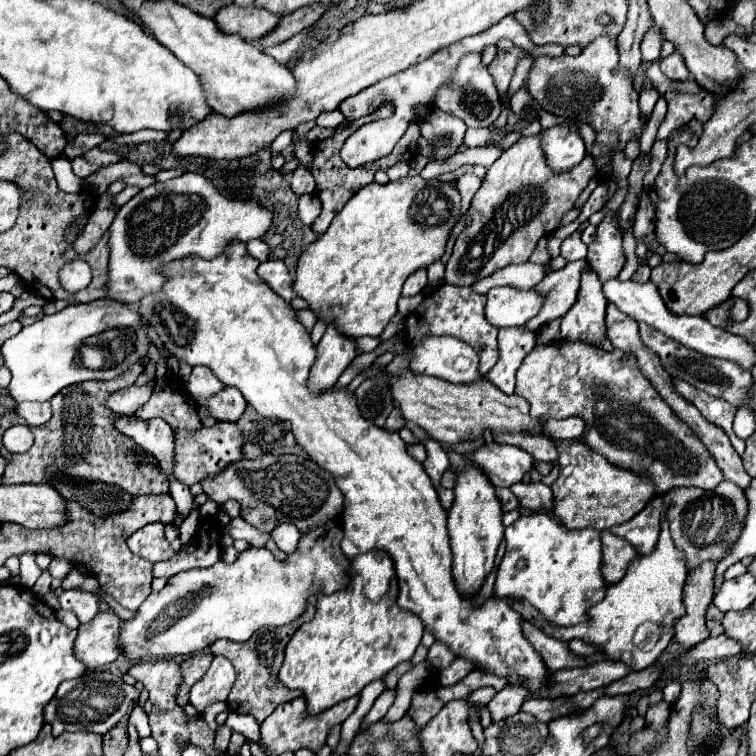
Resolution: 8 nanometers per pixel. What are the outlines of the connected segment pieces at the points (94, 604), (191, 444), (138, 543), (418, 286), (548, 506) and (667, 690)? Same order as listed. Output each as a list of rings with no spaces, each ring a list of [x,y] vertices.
[[[70,589],[70,591],[64,591],[58,599],[60,599],[62,609],[76,613],[80,623],[88,623],[98,613],[98,603],[100,601],[94,593],[86,593],[86,591],[80,591],[80,589]]]
[[[216,423],[214,427],[200,427],[196,431],[174,429],[174,477],[184,485],[194,485],[206,477],[214,477],[228,465],[244,459],[244,437],[236,423]]]
[[[150,523],[150,525],[142,527],[140,531],[136,531],[132,537],[128,537],[128,549],[134,555],[144,557],[152,563],[168,561],[176,555],[164,537],[164,525],[162,523]]]
[[[418,269],[418,271],[414,271],[408,279],[406,279],[406,283],[404,283],[404,289],[402,289],[402,295],[406,295],[406,297],[410,297],[410,295],[416,295],[416,293],[420,293],[424,287],[426,287],[426,269]]]
[[[516,483],[510,487],[512,493],[516,495],[520,507],[528,507],[528,509],[534,509],[534,511],[548,511],[552,513],[552,491],[548,485],[544,483]]]
[[[672,680],[668,682],[662,689],[664,700],[670,705],[675,703],[681,693],[681,683]]]

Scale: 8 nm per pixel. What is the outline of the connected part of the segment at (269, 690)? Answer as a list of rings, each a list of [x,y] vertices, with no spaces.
[[[312,597],[308,599],[306,611],[290,625],[284,627],[264,627],[264,631],[256,631],[256,635],[252,635],[252,639],[244,641],[244,643],[236,643],[236,641],[228,641],[228,639],[220,639],[216,643],[210,645],[212,655],[224,655],[232,661],[234,669],[236,669],[236,683],[228,695],[228,707],[234,713],[242,713],[242,715],[252,715],[256,719],[256,723],[260,725],[280,703],[292,701],[296,697],[300,697],[302,693],[298,689],[288,689],[278,681],[278,671],[282,667],[284,661],[284,647],[288,643],[288,639],[292,637],[292,633],[308,619],[312,619],[314,615],[314,603]]]

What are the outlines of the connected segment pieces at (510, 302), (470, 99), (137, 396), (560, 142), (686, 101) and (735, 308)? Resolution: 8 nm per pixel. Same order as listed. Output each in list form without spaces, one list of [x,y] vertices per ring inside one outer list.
[[[494,287],[486,293],[486,297],[484,315],[488,323],[498,329],[522,327],[542,307],[542,297],[536,295],[534,289],[520,291],[514,287]]]
[[[466,53],[464,59],[460,59],[450,83],[438,87],[434,95],[434,105],[438,109],[454,117],[460,117],[468,127],[490,127],[502,111],[502,103],[500,103],[500,95],[494,85],[494,79],[480,59],[482,59],[480,53]]]
[[[142,385],[142,387],[126,387],[120,389],[116,393],[112,393],[106,401],[106,407],[110,411],[114,411],[116,415],[134,415],[136,407],[144,405],[152,395],[152,387],[150,385]]]
[[[572,125],[546,129],[542,135],[542,151],[546,155],[548,167],[556,173],[566,173],[574,169],[580,159],[586,157],[584,141]]]
[[[656,61],[648,67],[646,77],[660,91],[660,95],[668,101],[666,119],[662,121],[662,125],[658,129],[658,135],[656,135],[658,141],[668,139],[668,135],[674,129],[684,127],[692,119],[696,119],[700,123],[706,123],[708,117],[712,117],[718,97],[704,91],[694,79],[672,81],[672,79],[664,77],[664,73],[658,69]]]
[[[732,297],[734,299],[734,305],[730,307],[732,311],[730,311],[730,319],[732,321],[744,321],[746,317],[748,317],[748,311],[750,311],[750,307],[748,307],[748,303],[744,301],[744,299],[736,299],[736,297]]]

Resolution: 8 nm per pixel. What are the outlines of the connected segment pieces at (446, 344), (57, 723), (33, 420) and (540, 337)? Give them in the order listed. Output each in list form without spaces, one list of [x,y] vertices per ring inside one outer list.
[[[426,337],[418,345],[412,345],[410,371],[420,375],[432,375],[450,383],[472,383],[484,379],[476,367],[476,351],[468,343],[456,337]]]
[[[86,671],[82,677],[62,681],[56,695],[44,707],[44,723],[52,725],[52,735],[62,735],[66,731],[90,731],[108,733],[116,723],[120,723],[132,703],[140,697],[136,687],[122,681],[122,677],[110,671]]]
[[[20,403],[16,407],[16,413],[28,421],[28,425],[44,425],[50,415],[50,403]]]
[[[560,319],[544,325],[536,333],[536,345],[548,345],[548,343],[554,343],[556,339],[560,339]]]

